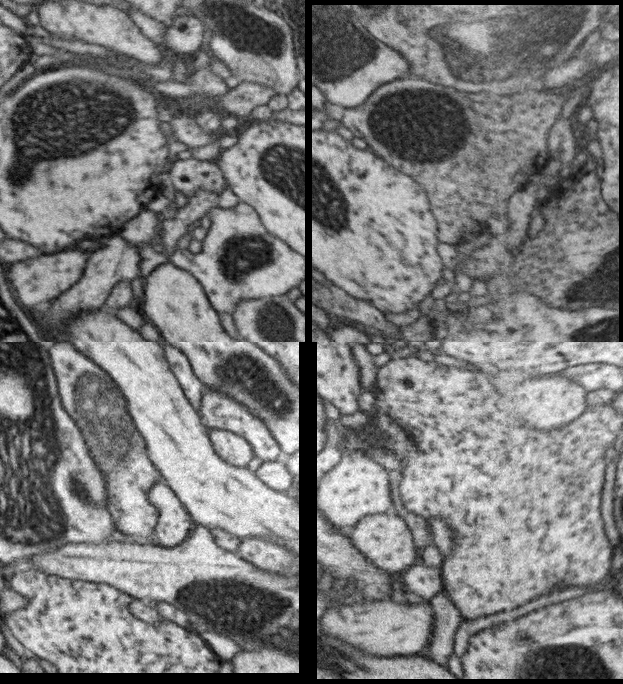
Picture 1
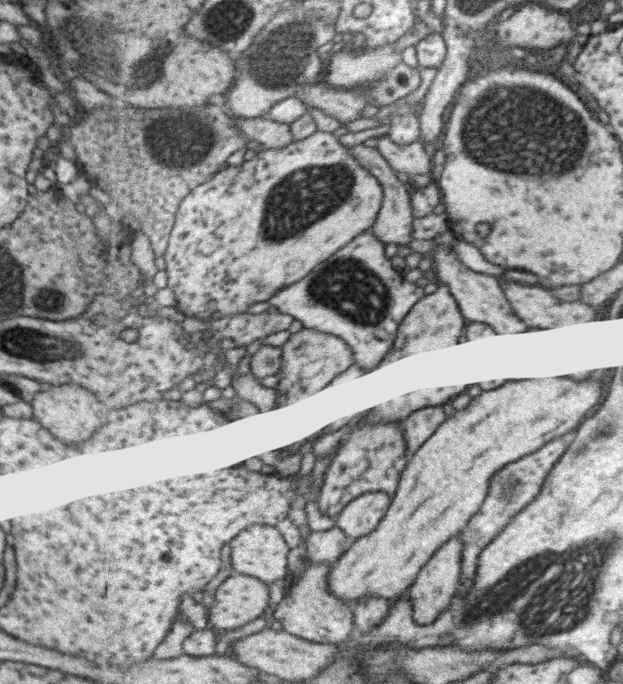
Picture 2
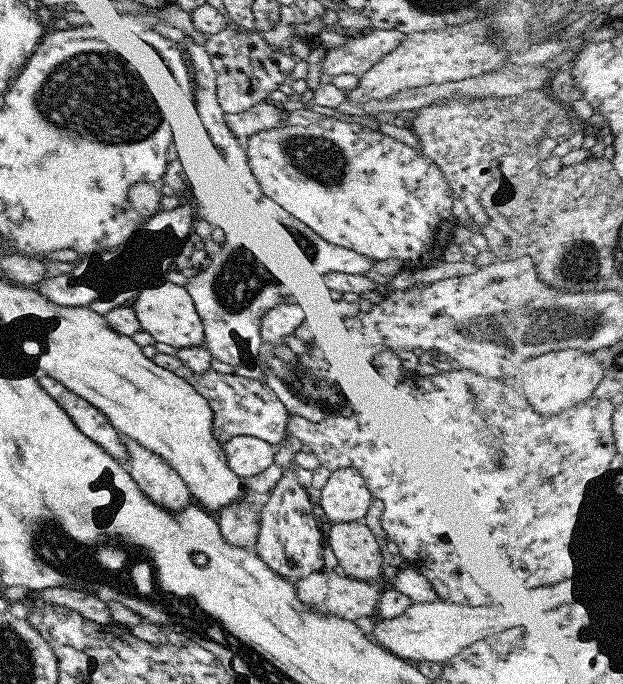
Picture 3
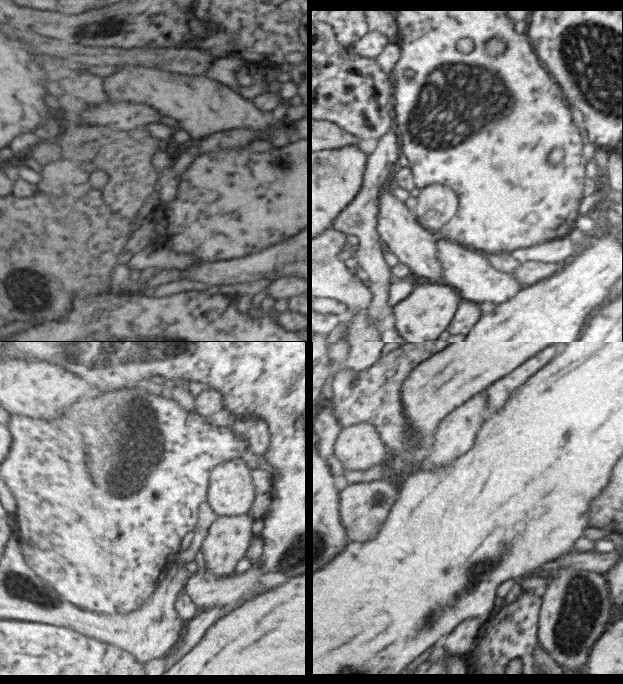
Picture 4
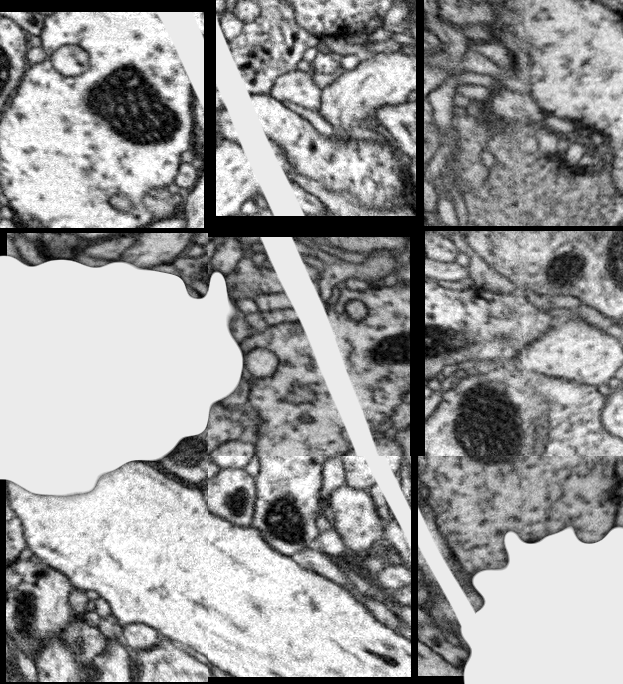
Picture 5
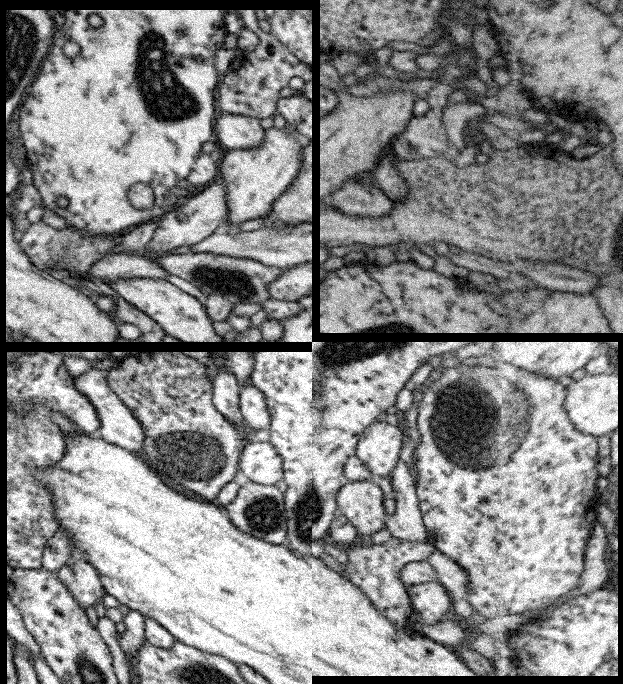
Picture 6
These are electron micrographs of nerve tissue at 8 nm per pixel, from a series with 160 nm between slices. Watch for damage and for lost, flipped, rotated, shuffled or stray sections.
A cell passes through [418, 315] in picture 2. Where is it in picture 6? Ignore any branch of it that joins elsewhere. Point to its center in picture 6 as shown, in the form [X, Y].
[181, 316]

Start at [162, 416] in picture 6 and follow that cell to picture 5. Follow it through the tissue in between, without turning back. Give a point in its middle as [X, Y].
[188, 452]

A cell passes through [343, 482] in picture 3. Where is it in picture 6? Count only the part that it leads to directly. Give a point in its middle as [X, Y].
[379, 446]

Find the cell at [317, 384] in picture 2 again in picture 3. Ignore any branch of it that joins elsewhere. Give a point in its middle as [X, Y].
[282, 319]

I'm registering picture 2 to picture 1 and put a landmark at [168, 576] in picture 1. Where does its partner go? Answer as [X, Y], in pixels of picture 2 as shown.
[424, 669]

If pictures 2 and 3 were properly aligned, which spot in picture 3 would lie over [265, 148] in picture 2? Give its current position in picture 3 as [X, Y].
[359, 117]

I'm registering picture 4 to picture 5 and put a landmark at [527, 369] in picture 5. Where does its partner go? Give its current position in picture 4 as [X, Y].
[84, 383]

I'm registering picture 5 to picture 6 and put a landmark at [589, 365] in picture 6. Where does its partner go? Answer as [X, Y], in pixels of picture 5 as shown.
[610, 372]

